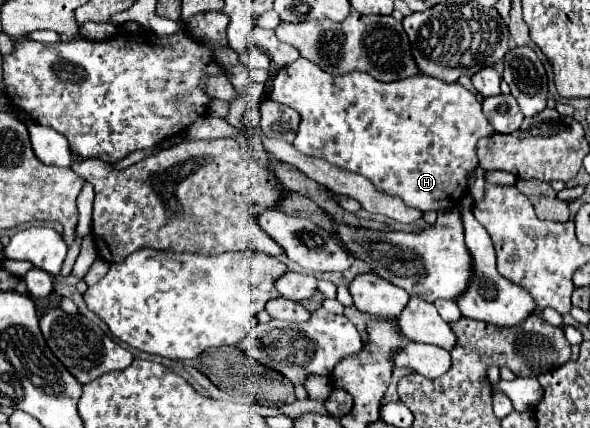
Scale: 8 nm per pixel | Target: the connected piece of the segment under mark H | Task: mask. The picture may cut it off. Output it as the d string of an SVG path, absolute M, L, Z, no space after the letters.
M299 57L295 63L283 67L277 77L273 79L273 87L271 87L271 99L277 101L277 103L283 103L283 105L289 105L291 109L295 109L299 115L301 115L301 125L299 125L299 131L297 131L297 137L293 141L293 147L303 153L303 155L309 155L309 157L319 157L319 159L325 159L329 161L331 165L337 165L337 167L343 167L351 173L359 173L363 177L367 177L379 191L387 193L387 195L397 195L401 197L409 207L413 209L419 209L419 211L441 211L441 209L447 209L447 207L455 207L457 201L461 201L461 197L465 195L467 191L467 173L471 169L475 169L479 163L477 163L477 153L475 153L475 147L477 147L477 139L479 137L487 137L487 135L493 135L493 127L491 123L487 121L487 117L483 115L481 111L481 103L477 101L477 97L467 91L463 85L459 83L443 83L441 79L435 79L431 75L413 75L413 77L407 77L407 79L399 79L399 81L391 81L391 83L383 83L383 81L377 81L373 79L371 75L367 73L359 73L359 71L353 71L353 73L347 73L347 75L331 75L323 69L319 69L315 63Z

